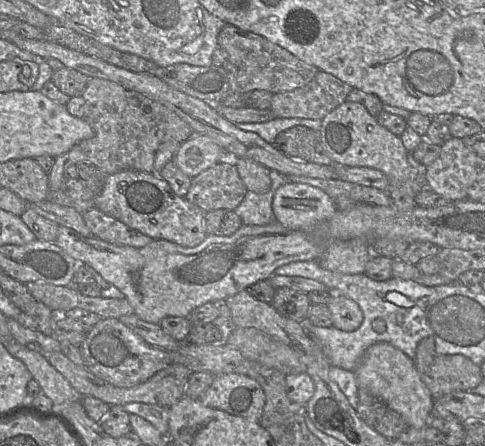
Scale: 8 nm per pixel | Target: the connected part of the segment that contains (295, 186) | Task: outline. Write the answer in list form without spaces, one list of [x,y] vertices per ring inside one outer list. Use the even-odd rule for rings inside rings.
[[[288,182],[279,187],[272,210],[282,226],[317,237],[316,227],[336,212],[333,199],[322,189],[302,183]]]

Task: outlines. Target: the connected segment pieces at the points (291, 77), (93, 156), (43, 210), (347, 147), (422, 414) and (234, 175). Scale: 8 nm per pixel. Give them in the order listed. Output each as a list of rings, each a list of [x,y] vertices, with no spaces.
[[[225,24],[218,35],[218,46],[228,53],[228,60],[223,64],[227,72],[232,92],[244,94],[252,90],[270,91],[272,94],[287,92],[308,84],[317,74],[319,69],[308,64],[287,49],[271,42],[267,38],[254,32],[243,31],[232,24]]]
[[[91,78],[82,96],[87,104],[85,120],[92,126],[94,136],[55,158],[48,172],[50,190],[64,188],[65,169],[81,162],[92,163],[106,176],[123,170],[154,172],[154,160],[162,143],[181,144],[196,133],[166,105],[109,80]]]
[[[48,200],[28,204],[28,207],[59,226],[70,228],[84,237],[94,237],[83,220],[83,213],[79,213],[74,208],[61,206]]]
[[[345,101],[330,111],[319,130],[320,143],[333,163],[346,166],[371,167],[382,171],[389,179],[388,195],[392,205],[400,211],[410,211],[416,204],[415,195],[421,191],[414,181],[414,168],[408,163],[408,151],[400,136],[379,124],[366,107],[358,102]]]
[[[387,342],[375,343],[366,350],[354,375],[358,389],[368,392],[400,414],[408,426],[426,429],[429,425],[434,399],[413,360],[404,352]]]
[[[229,157],[191,178],[191,185],[185,198],[205,213],[219,209],[235,210],[243,201],[247,191],[234,160]]]

